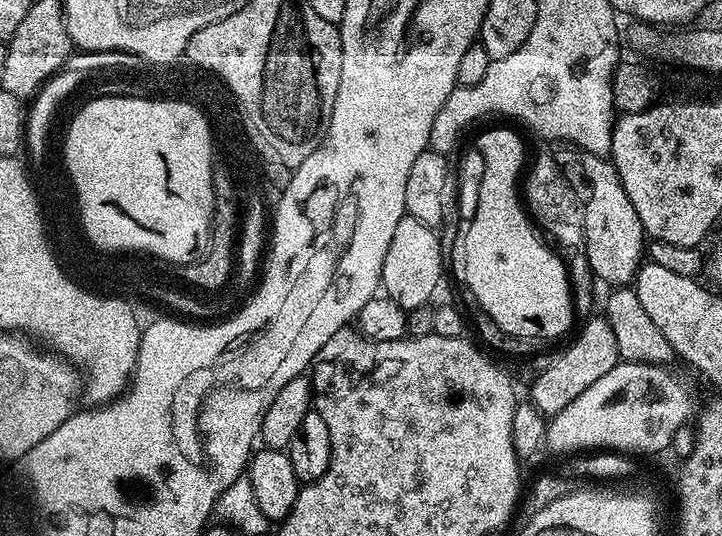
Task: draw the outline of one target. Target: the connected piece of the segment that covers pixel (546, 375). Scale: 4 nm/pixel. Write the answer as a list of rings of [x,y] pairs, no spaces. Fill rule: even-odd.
[[[588,318],[583,324],[584,329],[577,334],[576,341],[553,364],[546,365],[532,384],[530,403],[539,412],[543,412],[545,417],[551,418],[566,410],[566,406],[570,406],[570,402],[574,402],[574,398],[578,398],[582,390],[594,386],[594,382],[602,378],[602,374],[610,374],[610,370],[614,370],[614,366],[621,363],[618,342],[614,342],[614,330],[607,320]]]

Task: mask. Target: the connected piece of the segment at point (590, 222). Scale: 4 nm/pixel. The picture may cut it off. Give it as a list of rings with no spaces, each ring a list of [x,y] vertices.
[[[587,154],[579,158],[580,168],[588,179],[588,201],[582,213],[582,247],[592,267],[592,275],[597,281],[605,280],[608,286],[631,285],[646,256],[646,233],[642,222],[626,190],[622,190],[618,170],[611,159]]]

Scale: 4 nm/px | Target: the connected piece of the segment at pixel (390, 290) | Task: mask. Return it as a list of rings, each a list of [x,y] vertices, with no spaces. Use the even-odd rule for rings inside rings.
[[[406,214],[394,229],[394,238],[390,238],[390,250],[386,250],[386,262],[382,262],[380,275],[382,292],[406,310],[428,304],[440,284],[444,260],[440,257],[440,240],[436,235],[433,229]]]

